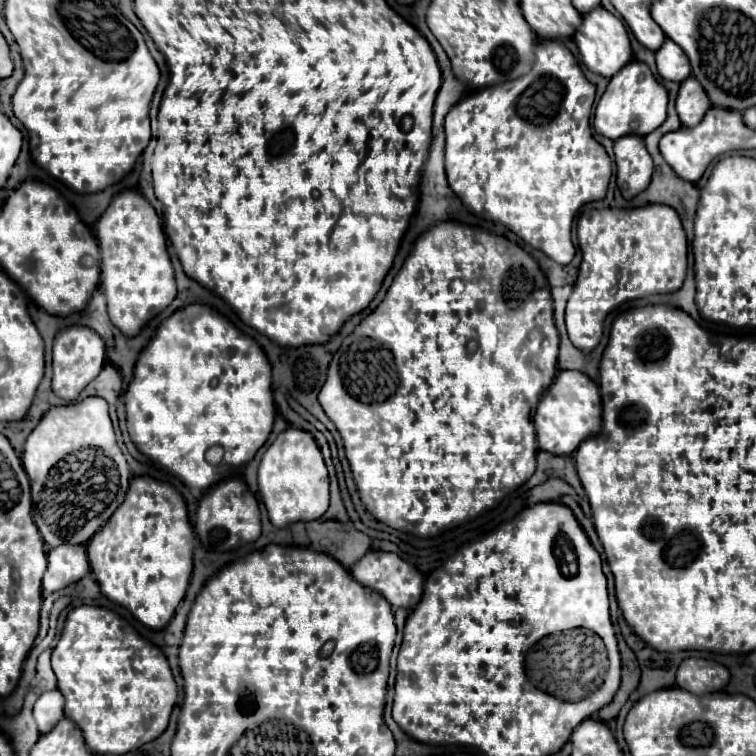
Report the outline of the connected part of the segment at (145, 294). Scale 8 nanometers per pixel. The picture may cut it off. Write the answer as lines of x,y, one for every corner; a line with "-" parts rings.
125,190
111,200
99,218
97,240
101,248
101,290
107,298
109,318
125,336
137,336
177,294
161,218
139,192

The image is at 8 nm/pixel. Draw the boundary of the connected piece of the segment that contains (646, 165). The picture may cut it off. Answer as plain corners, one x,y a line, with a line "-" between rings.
627,134
615,140
615,164
617,164
617,186
625,200
631,200
643,192
653,174
653,160
643,146
643,138

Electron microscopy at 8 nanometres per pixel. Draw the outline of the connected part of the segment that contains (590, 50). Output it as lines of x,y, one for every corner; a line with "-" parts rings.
597,6
595,10
591,10
591,14
583,16
583,24
579,26
579,30
575,30
573,38
577,42
583,64
591,72
601,74
605,78
615,76
631,60
631,42
623,22
615,18
611,12
607,12
603,6

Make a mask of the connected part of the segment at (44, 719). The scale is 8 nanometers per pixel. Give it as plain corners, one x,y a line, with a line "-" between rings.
51,690
39,696
33,708
33,716
41,734
53,730
53,726
63,718
63,694
59,690

